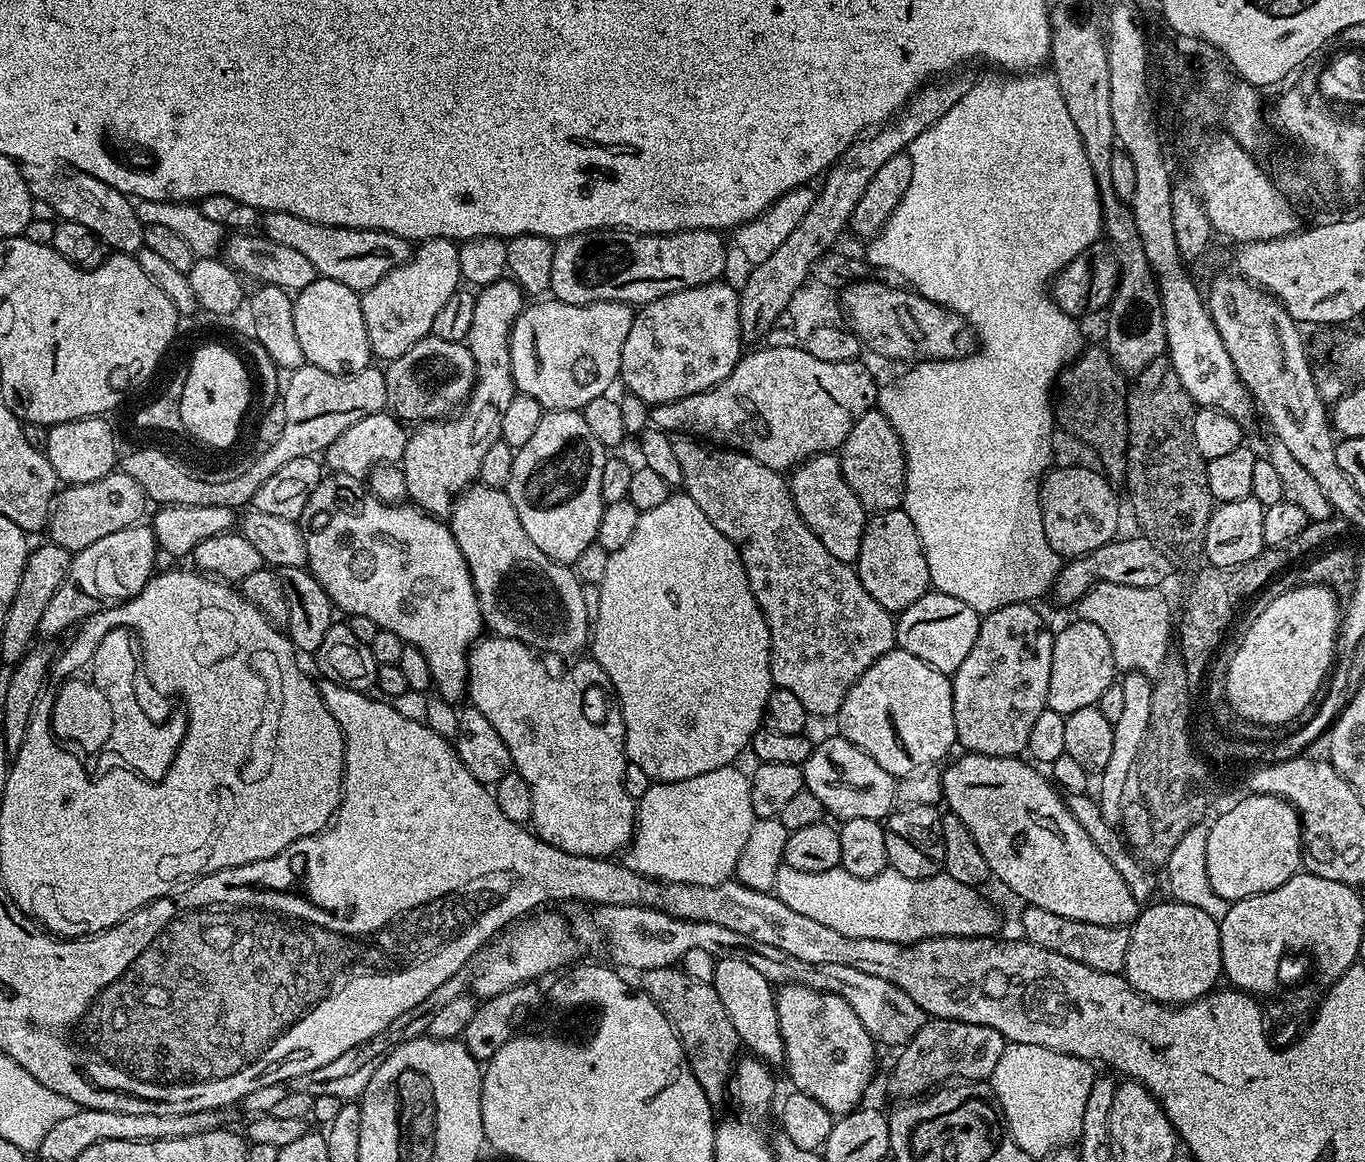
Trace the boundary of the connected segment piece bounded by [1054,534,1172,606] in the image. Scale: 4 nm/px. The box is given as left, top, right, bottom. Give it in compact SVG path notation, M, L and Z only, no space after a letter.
M1135 535L1129 540L1123 538L1111 540L1106 546L1098 546L1098 550L1086 556L1069 559L1056 576L1054 597L1056 596L1057 602L1076 606L1097 581L1148 588L1160 588L1166 585L1164 583L1172 572L1172 560L1168 557L1171 555L1147 536Z

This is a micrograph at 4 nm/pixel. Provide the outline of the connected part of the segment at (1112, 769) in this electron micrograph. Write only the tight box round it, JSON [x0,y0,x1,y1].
[1098,671,1152,826]

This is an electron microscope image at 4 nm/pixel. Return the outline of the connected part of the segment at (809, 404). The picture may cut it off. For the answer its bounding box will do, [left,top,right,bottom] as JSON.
[650,346,878,474]

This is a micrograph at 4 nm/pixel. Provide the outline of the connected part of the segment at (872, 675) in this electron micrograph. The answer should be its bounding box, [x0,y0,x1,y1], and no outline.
[834,647,957,777]

